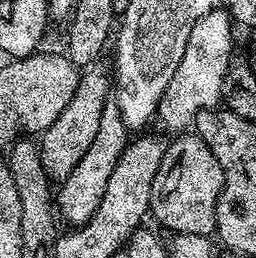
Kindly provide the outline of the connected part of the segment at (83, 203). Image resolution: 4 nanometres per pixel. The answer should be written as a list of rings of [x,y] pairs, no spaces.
[[[116,101],[103,105],[103,114],[99,120],[99,129],[95,132],[95,141],[91,141],[91,149],[83,153],[79,165],[71,169],[69,176],[60,180],[55,191],[55,207],[60,218],[69,225],[80,225],[91,219],[91,213],[99,209],[99,201],[103,201],[103,189],[107,189],[107,181],[111,178],[111,169],[119,161],[131,142],[131,128],[123,121],[123,113],[119,113]]]

